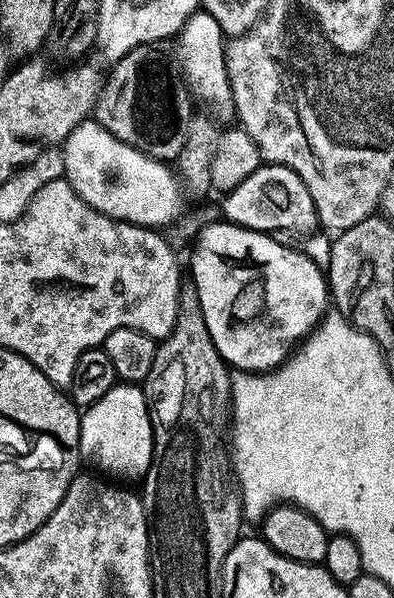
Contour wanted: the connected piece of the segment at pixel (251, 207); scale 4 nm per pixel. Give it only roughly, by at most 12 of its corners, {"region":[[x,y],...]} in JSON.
{"region":[[263,164],[225,198],[225,220],[257,233],[310,235],[312,191]]}

